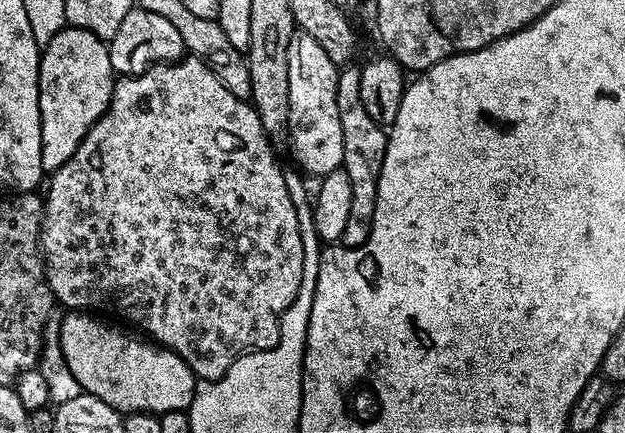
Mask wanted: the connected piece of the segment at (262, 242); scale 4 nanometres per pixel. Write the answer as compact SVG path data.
M186 57L176 63L159 63L148 67L141 75L126 75L118 78L113 85L113 96L109 102L109 107L99 117L99 121L95 121L95 125L91 125L87 137L83 137L79 149L75 149L73 156L59 170L52 172L47 179L49 192L44 192L43 195L45 218L41 225L41 249L45 261L45 279L49 282L49 290L52 291L54 300L60 306L62 303L63 306L69 307L65 309L88 309L93 313L114 311L115 314L122 315L123 318L130 319L133 323L138 323L146 331L146 333L144 332L146 336L154 335L154 337L149 337L156 340L160 346L168 347L170 351L174 351L192 369L194 376L201 381L221 379L240 355L250 355L252 351L266 351L274 347L281 339L283 313L295 301L295 293L299 293L299 285L303 277L303 253L307 250L307 243L301 240L301 219L297 216L297 207L293 204L292 193L289 192L289 183L285 180L285 175L281 172L276 157L273 156L273 150L275 150L274 144L265 135L263 125L260 124L257 110L252 102L235 97L235 93L228 91L224 81L213 72L212 67L205 62L204 58Z

